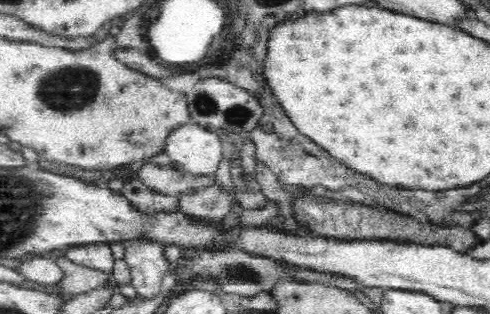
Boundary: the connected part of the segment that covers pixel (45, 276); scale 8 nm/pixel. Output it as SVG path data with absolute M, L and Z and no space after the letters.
M42 256L45 259L33 259L21 265L21 275L31 286L51 288L65 279L65 270L57 265L53 256Z

